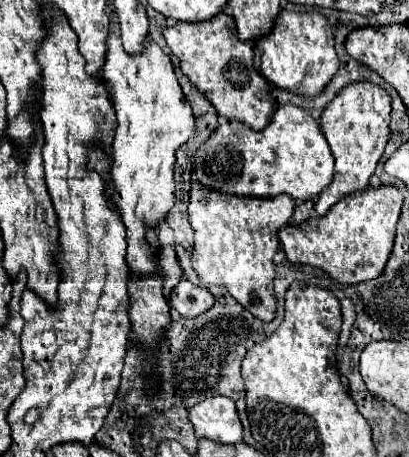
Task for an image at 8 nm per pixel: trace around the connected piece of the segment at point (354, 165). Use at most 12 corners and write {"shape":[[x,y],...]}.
{"shape":[[348,84],[320,128],[336,158],[320,216],[364,190],[388,144],[390,96]]}

